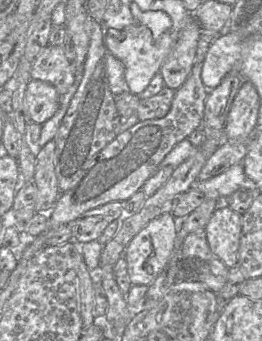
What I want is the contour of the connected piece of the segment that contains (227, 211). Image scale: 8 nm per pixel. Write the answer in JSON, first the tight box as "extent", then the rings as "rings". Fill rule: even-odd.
{"extent":[205,203,241,268],"rings":[[[224,203],[214,211],[205,227],[212,253],[228,268],[237,266],[241,231],[241,215]]]}

